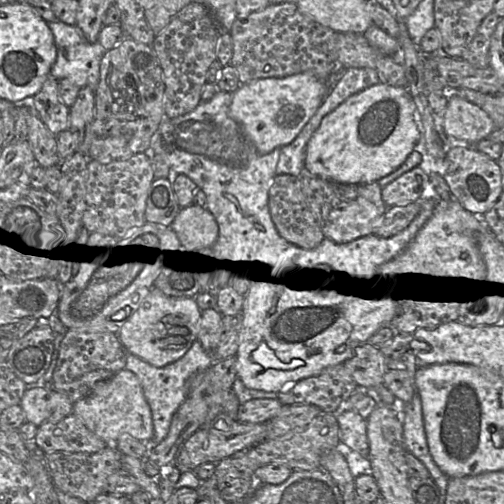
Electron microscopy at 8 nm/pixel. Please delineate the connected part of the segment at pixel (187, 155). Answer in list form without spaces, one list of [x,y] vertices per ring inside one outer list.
[[[218,90],[213,97],[200,102],[196,108],[182,116],[165,116],[153,134],[149,149],[160,154],[171,170],[188,176],[206,196],[205,208],[211,212],[218,224],[218,234],[210,246],[215,252],[227,254],[237,271],[256,283],[269,271],[282,271],[305,280],[308,266],[324,258],[340,271],[344,284],[404,249],[415,237],[433,213],[436,200],[420,198],[420,211],[402,231],[380,237],[369,234],[346,243],[336,243],[327,237],[313,246],[301,246],[282,238],[272,221],[269,211],[269,189],[276,175],[280,149],[260,154],[232,118],[230,105],[232,93]]]

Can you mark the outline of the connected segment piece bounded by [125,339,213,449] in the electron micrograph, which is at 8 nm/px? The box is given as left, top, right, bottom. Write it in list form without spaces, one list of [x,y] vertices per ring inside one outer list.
[[[196,339],[189,350],[177,361],[163,367],[156,367],[126,351],[125,369],[130,370],[139,378],[143,394],[150,406],[153,420],[153,437],[150,446],[159,444],[168,434],[172,417],[190,392],[190,383],[198,373],[207,370],[213,364],[213,358],[202,343]]]

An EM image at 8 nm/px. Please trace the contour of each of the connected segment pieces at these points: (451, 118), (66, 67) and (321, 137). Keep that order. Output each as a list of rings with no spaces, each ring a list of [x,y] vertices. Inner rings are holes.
[[[457,95],[448,97],[447,106],[441,114],[441,125],[448,138],[454,140],[452,145],[463,146],[471,146],[485,139],[495,129],[493,120],[484,110]]]
[[[61,21],[47,24],[52,31],[57,50],[50,75],[57,80],[68,79],[79,88],[90,87],[95,91],[100,80],[100,63],[107,50],[99,42],[90,43],[76,25],[67,25]]]
[[[379,82],[353,94],[323,117],[307,143],[305,170],[343,184],[377,182],[399,168],[415,149],[420,139],[420,132],[414,120],[415,110],[415,103],[405,87],[394,87]]]

